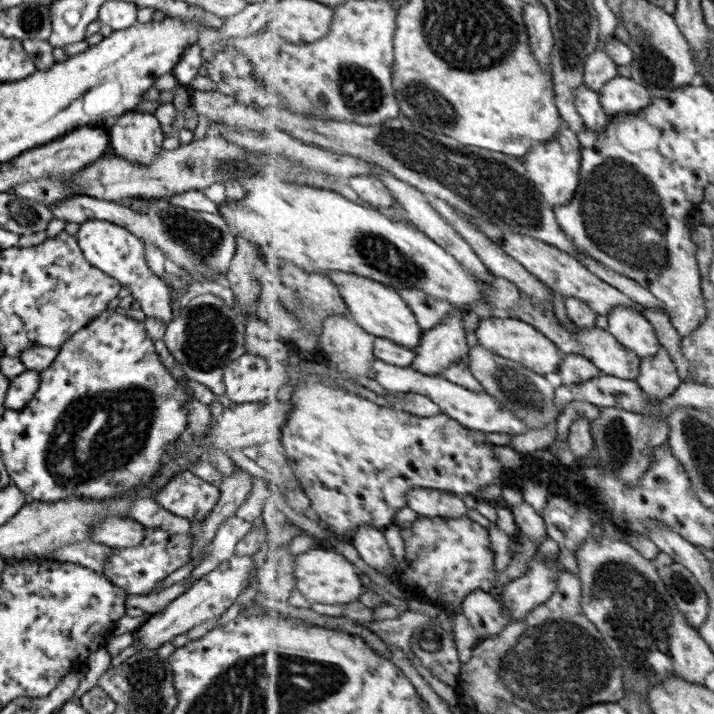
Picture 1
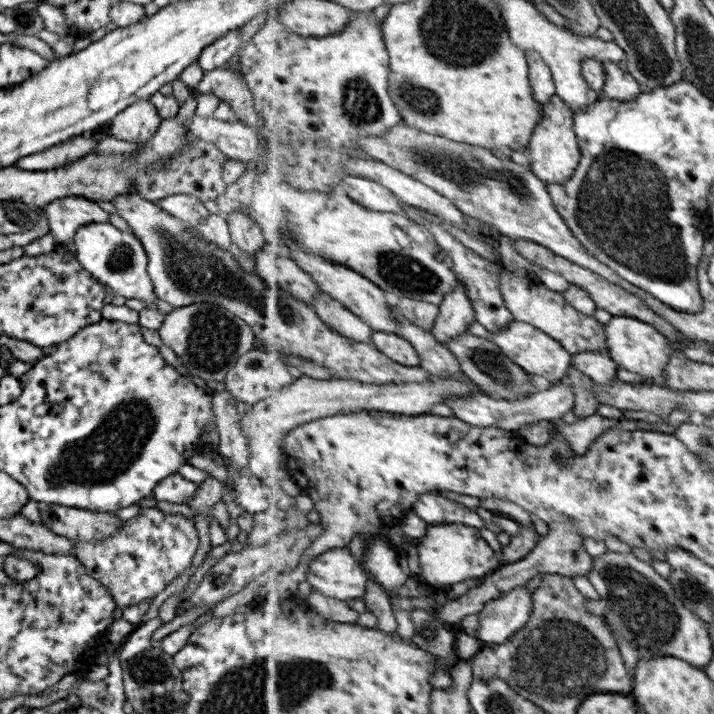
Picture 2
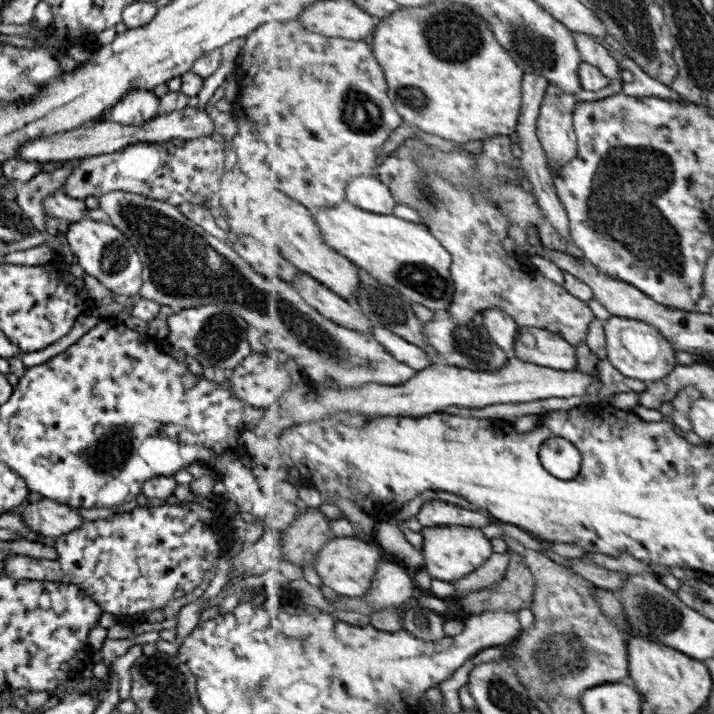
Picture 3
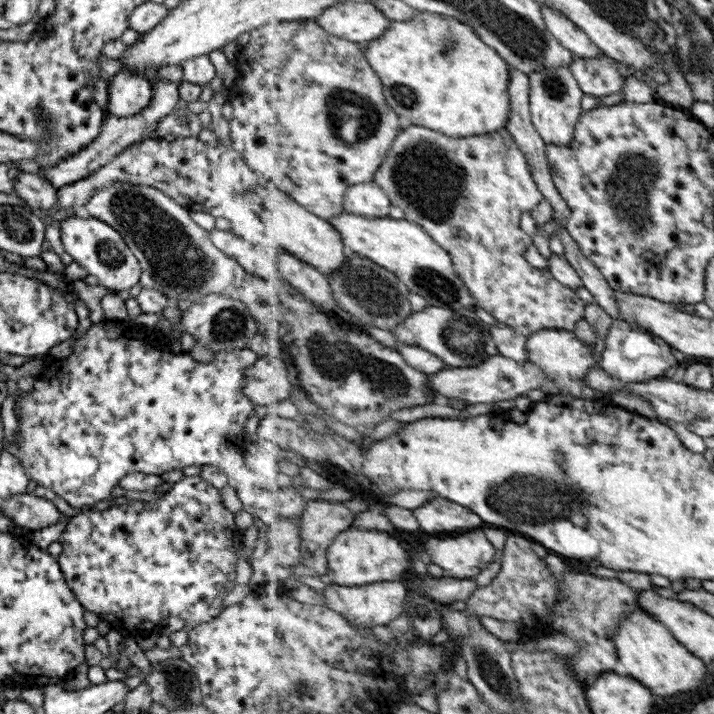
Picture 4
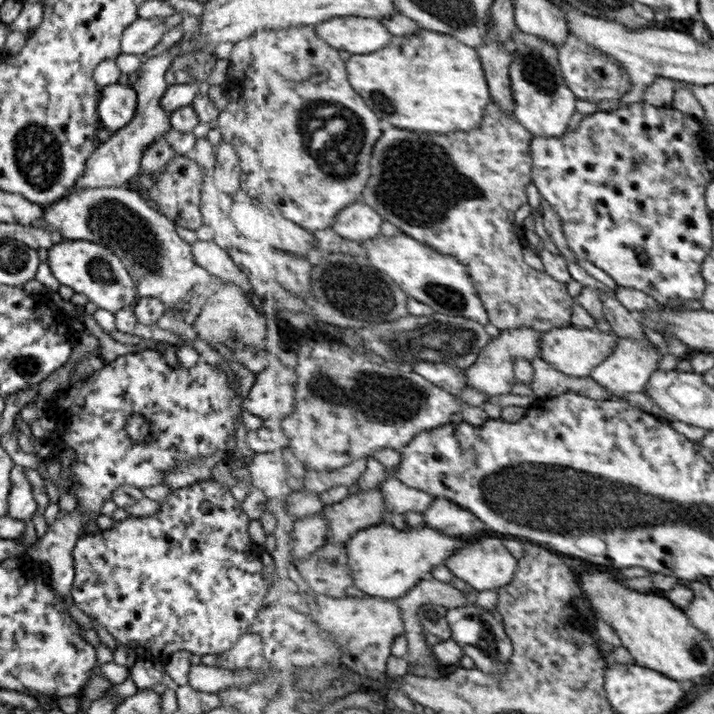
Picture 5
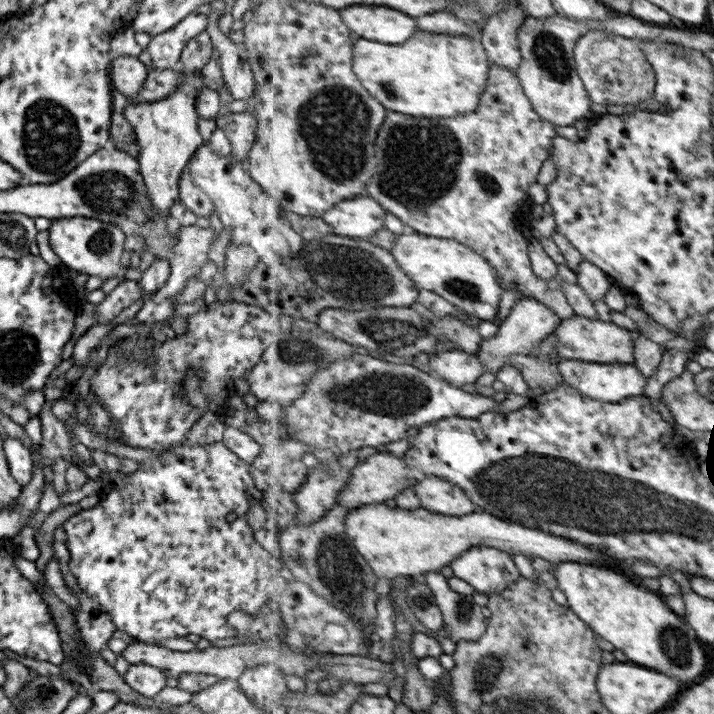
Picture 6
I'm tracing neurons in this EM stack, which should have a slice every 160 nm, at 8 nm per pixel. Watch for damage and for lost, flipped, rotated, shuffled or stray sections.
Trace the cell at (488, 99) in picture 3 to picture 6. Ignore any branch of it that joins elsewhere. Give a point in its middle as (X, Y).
(435, 75)

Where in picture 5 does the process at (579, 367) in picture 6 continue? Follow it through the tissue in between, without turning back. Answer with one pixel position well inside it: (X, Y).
(630, 370)

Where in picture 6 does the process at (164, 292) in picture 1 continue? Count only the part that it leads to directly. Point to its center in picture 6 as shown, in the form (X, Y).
(87, 246)

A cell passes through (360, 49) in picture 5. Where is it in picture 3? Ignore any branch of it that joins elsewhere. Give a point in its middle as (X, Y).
(343, 19)

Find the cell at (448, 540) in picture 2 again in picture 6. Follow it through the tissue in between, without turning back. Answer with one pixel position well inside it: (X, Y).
(488, 570)

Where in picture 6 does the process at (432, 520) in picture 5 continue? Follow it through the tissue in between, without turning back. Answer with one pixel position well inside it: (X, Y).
(441, 496)

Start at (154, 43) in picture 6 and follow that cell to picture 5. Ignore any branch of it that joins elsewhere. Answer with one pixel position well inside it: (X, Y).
(111, 164)

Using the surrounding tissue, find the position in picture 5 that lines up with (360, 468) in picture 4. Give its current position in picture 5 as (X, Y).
(365, 479)

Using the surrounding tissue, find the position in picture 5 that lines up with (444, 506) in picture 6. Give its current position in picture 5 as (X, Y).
(451, 513)

